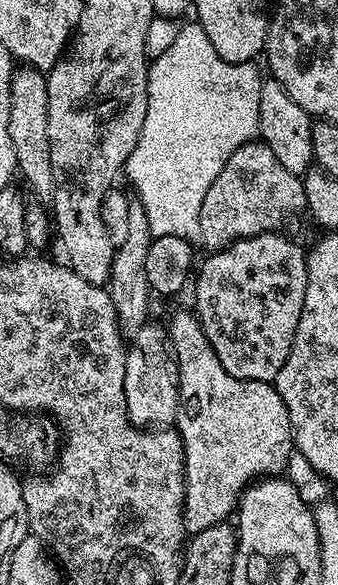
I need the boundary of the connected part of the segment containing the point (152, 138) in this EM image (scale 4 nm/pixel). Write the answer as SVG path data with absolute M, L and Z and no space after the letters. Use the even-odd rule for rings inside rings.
M183 22L176 33L176 41L150 63L148 73L148 113L144 113L144 129L136 141L136 149L128 157L124 171L130 174L137 202L142 204L148 229L153 237L184 237L191 241L200 233L200 205L212 181L220 177L220 169L240 149L240 145L253 143L259 138L260 89L264 75L258 72L257 62L229 63L212 49L208 33L201 23Z

